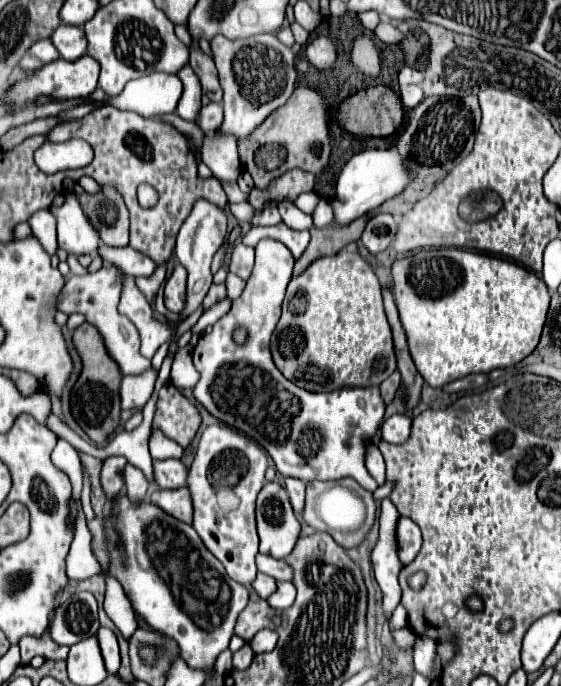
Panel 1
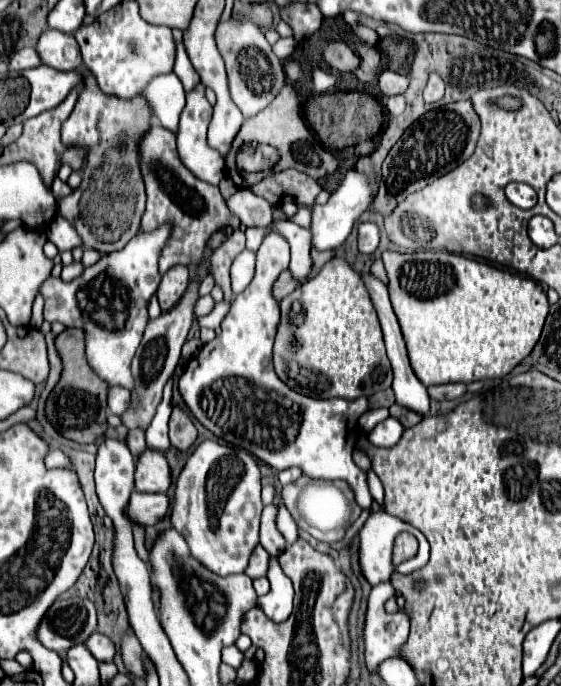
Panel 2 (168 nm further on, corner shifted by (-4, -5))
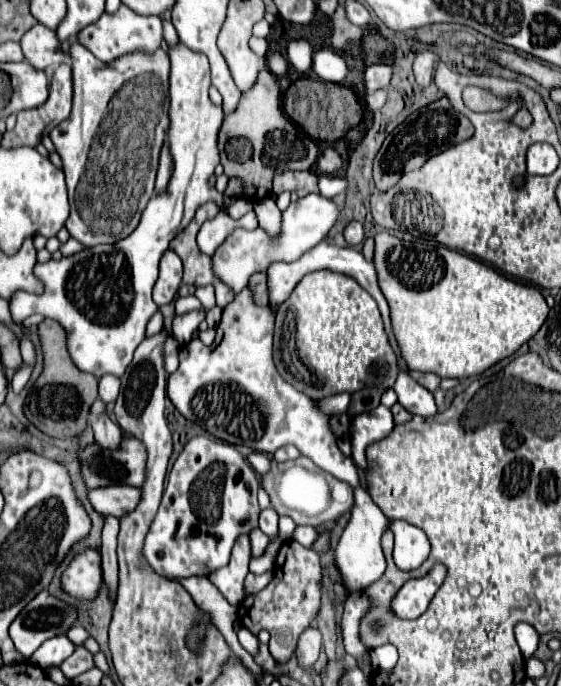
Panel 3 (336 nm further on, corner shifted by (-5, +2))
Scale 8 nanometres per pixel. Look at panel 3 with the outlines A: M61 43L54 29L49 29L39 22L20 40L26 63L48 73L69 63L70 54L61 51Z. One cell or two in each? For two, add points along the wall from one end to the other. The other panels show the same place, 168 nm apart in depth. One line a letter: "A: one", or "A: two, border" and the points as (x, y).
A: one

